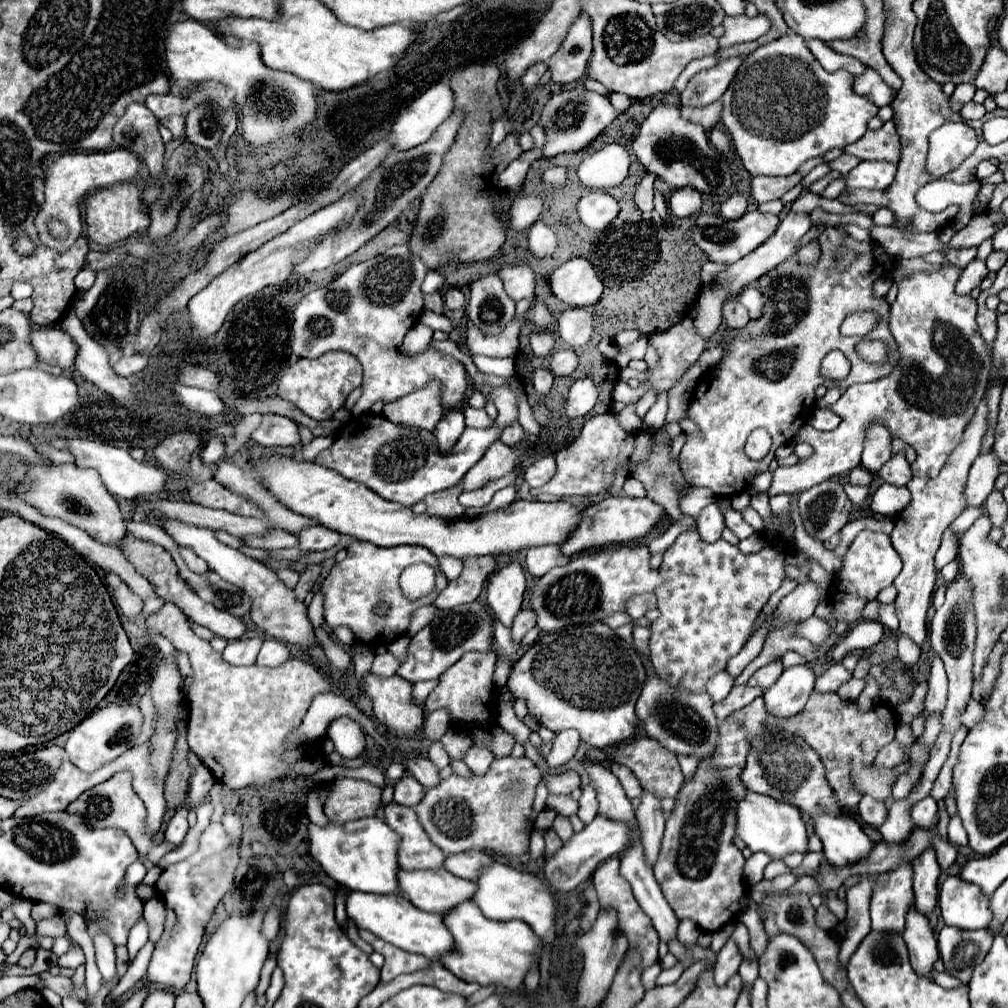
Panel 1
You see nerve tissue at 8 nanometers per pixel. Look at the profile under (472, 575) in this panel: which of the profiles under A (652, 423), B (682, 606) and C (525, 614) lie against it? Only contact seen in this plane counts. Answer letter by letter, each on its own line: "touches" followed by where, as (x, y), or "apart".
A: apart
B: apart
C: apart

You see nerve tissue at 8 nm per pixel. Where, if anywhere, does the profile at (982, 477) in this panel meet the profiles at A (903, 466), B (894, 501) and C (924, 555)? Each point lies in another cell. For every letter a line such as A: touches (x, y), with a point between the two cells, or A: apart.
A: apart
B: apart
C: touches (967, 479)

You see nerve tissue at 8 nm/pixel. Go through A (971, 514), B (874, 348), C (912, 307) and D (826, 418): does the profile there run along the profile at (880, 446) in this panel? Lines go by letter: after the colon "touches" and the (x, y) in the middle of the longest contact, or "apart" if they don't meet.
A: apart
B: apart
C: touches (865, 435)
D: apart

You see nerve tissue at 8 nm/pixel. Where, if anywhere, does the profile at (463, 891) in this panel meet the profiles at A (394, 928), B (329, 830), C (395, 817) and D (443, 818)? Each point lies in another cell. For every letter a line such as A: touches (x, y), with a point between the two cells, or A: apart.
A: touches (419, 908)
B: touches (398, 881)
C: touches (421, 869)
D: apart

